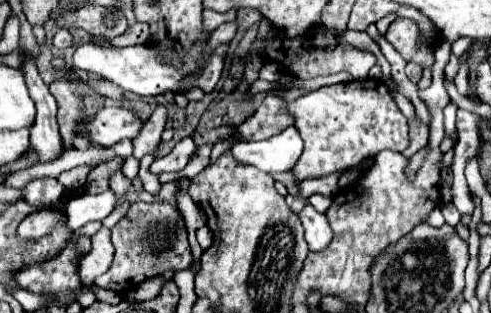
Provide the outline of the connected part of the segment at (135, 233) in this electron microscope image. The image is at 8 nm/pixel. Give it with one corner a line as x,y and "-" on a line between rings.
162,184
158,194
162,202
138,202
130,206
128,214
112,228
112,244
116,248
114,262
104,276
98,276
94,284
114,292
128,292
142,284
146,278
158,276
164,270
182,270
192,262
186,228
182,214
176,210
176,184

